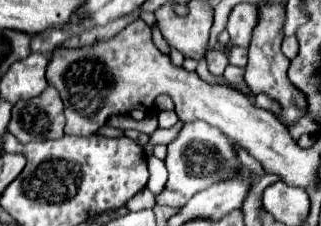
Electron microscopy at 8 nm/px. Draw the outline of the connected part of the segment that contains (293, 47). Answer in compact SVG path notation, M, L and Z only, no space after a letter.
M295 35L287 36L285 40L283 40L283 54L291 60L291 58L295 58L299 51L299 43Z

